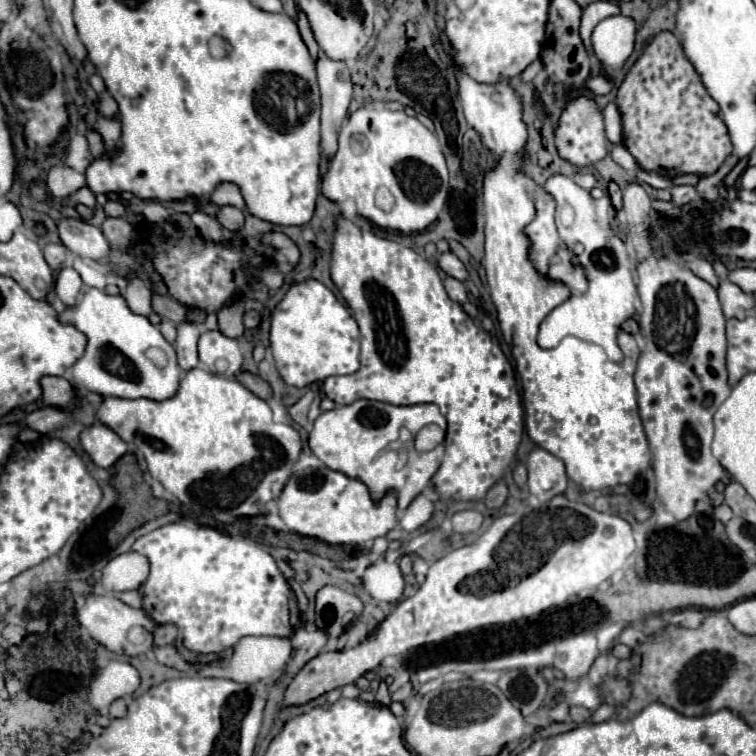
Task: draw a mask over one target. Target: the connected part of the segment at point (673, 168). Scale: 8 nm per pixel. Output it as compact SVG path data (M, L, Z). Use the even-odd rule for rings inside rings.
M661 31L657 39L653 39L645 47L641 57L633 63L633 67L625 75L617 91L615 103L625 123L623 145L629 149L629 153L637 159L637 163L645 171L651 171L663 177L673 177L673 175L683 175L683 173L713 175L733 151L727 127L717 115L719 111L717 103L705 91L699 75L695 73L693 65L685 59L679 47L679 41L671 31Z

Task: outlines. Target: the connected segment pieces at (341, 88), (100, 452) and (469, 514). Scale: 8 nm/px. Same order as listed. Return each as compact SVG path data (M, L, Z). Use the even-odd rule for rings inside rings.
M319 53L317 61L319 91L321 91L321 149L327 161L337 151L337 133L347 115L351 101L351 77L343 61L331 61Z
M93 423L81 431L81 447L97 467L111 467L125 451L127 443L109 427Z
M467 509L467 511L459 511L451 517L451 525L453 525L453 531L455 533L463 533L463 535L469 535L469 533L475 533L483 523L483 515L477 513L475 509Z

